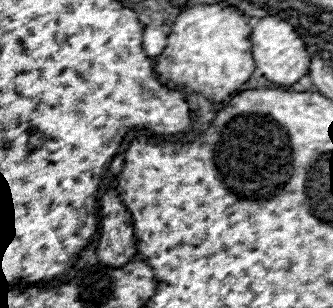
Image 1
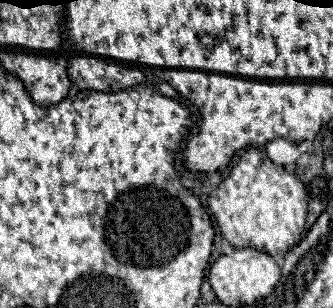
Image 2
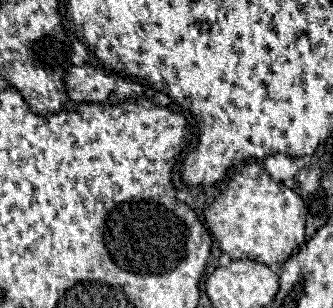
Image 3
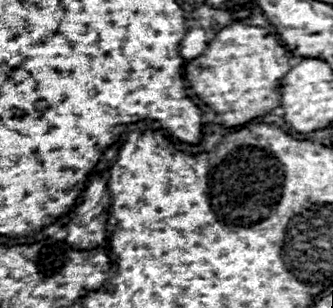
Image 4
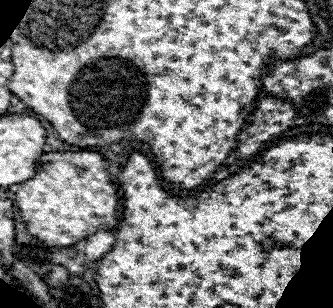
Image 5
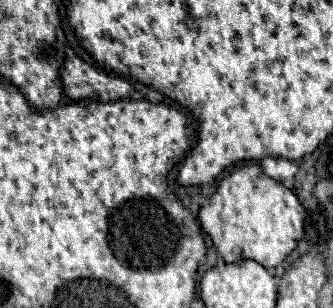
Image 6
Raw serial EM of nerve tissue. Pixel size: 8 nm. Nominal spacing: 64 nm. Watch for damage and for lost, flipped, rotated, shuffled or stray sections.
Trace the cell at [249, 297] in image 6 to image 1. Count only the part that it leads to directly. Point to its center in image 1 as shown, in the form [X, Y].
[283, 56]

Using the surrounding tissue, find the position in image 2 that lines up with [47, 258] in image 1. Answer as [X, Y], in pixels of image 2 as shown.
[89, 24]

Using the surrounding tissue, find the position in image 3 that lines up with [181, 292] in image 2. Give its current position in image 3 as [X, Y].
[180, 302]

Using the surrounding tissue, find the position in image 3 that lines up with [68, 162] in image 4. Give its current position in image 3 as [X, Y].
[147, 57]

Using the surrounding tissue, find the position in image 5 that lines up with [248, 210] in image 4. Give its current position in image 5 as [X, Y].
[114, 70]

